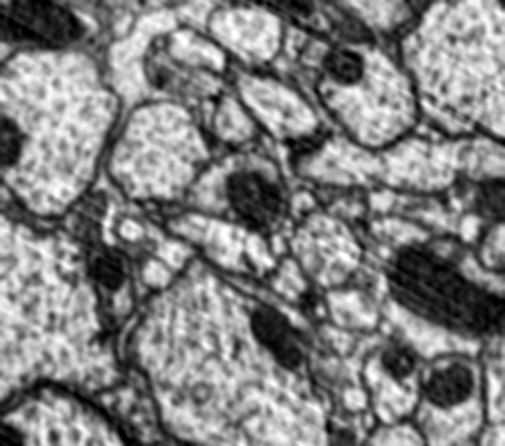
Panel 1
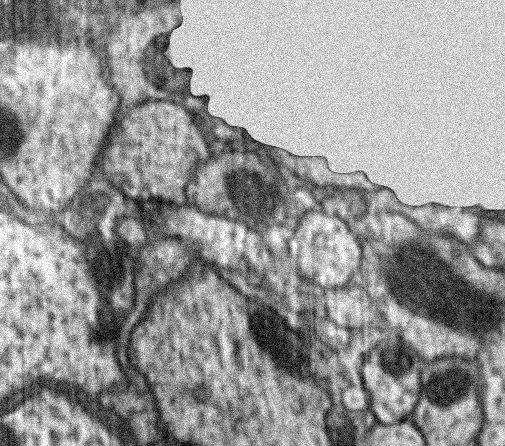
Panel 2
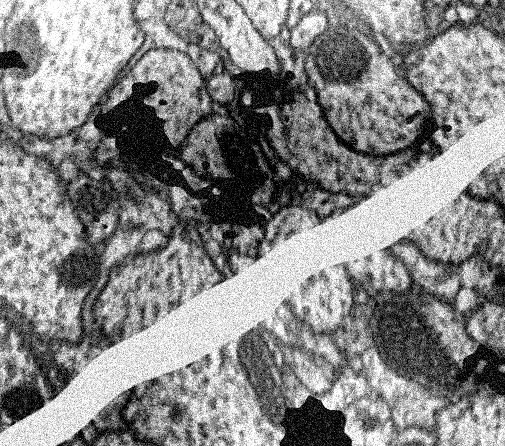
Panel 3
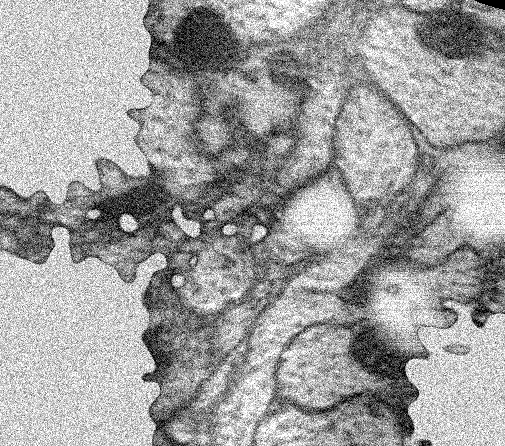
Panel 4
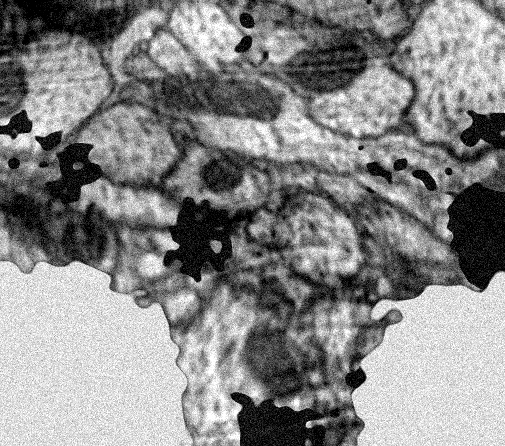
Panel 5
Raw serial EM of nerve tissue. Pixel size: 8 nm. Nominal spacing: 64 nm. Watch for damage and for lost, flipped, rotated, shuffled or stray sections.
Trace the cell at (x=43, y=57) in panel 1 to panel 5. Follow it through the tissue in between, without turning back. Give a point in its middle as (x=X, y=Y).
(x=49, y=85)

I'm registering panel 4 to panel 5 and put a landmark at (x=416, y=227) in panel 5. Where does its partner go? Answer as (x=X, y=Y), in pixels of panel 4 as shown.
(x=189, y=395)

